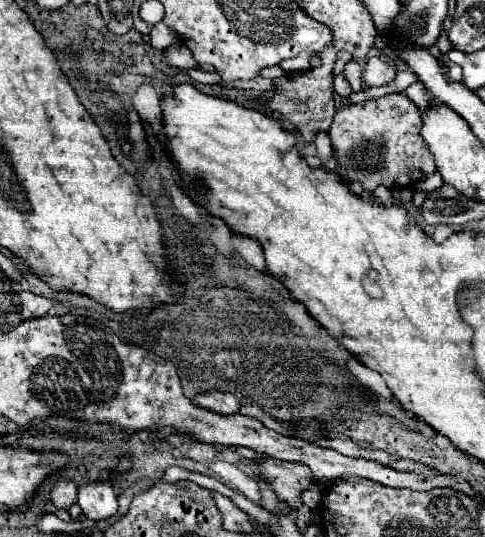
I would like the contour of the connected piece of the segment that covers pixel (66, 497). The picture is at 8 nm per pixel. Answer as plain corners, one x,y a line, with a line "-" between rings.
59,479
51,487
51,501
57,509
69,509
73,503
77,503
77,485
67,479

